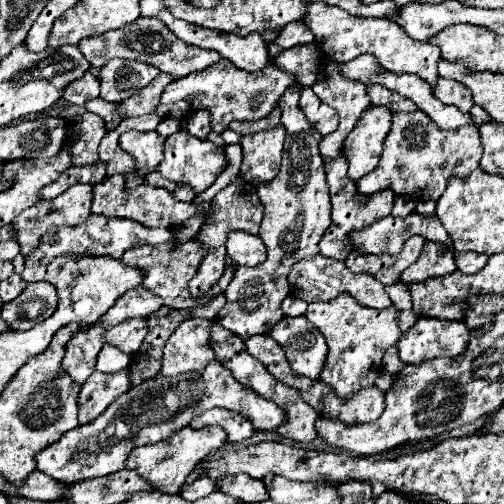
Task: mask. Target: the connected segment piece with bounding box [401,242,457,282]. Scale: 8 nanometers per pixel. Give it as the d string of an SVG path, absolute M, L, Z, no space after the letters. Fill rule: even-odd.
M425 242L419 260L403 272L401 280L403 282L419 282L419 280L427 280L431 276L449 274L453 270L457 270L455 260L453 260L453 252L449 252L443 244Z

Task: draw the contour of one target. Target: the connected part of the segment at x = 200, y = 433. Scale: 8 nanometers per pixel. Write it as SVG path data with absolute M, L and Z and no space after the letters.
M207 426L201 430L183 428L175 436L171 436L169 440L161 440L157 444L133 448L131 456L127 458L125 468L135 470L143 480L147 480L147 484L151 484L151 488L155 492L161 490L161 480L155 472L169 472L169 494L179 494L185 488L185 482L187 482L187 476L191 474L191 468L195 468L209 452L219 450L225 440L227 440L227 432L223 432L223 428L219 428L219 426Z

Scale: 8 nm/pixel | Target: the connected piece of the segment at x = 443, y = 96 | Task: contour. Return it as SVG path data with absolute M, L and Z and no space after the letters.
M439 78L435 88L433 88L433 94L435 98L439 98L443 104L451 104L451 106L457 106L461 112L469 112L471 106L473 106L473 98L471 98L471 92L455 82L455 80L447 80L447 78Z

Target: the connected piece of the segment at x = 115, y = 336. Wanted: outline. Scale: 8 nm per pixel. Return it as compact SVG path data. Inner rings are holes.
M127 320L109 328L103 334L103 340L117 346L121 352L135 354L147 334L147 320Z

